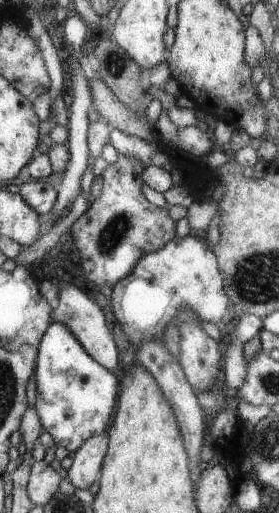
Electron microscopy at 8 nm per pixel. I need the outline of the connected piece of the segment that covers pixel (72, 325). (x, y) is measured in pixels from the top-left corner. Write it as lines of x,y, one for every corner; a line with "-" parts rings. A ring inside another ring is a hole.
64,283
59,286
59,305
55,308
55,313
51,313
51,323
63,323
71,333
78,337
86,350
99,362
99,365
106,366
107,369
115,369
119,363
119,351
115,345
115,339
107,327
107,319
105,313
101,311
101,307
89,299
83,291
79,291
77,287
73,287
70,283

